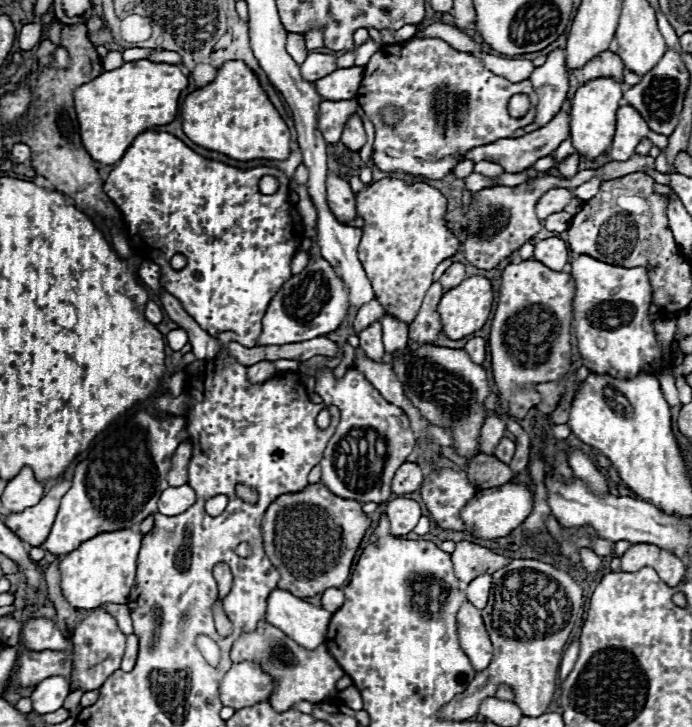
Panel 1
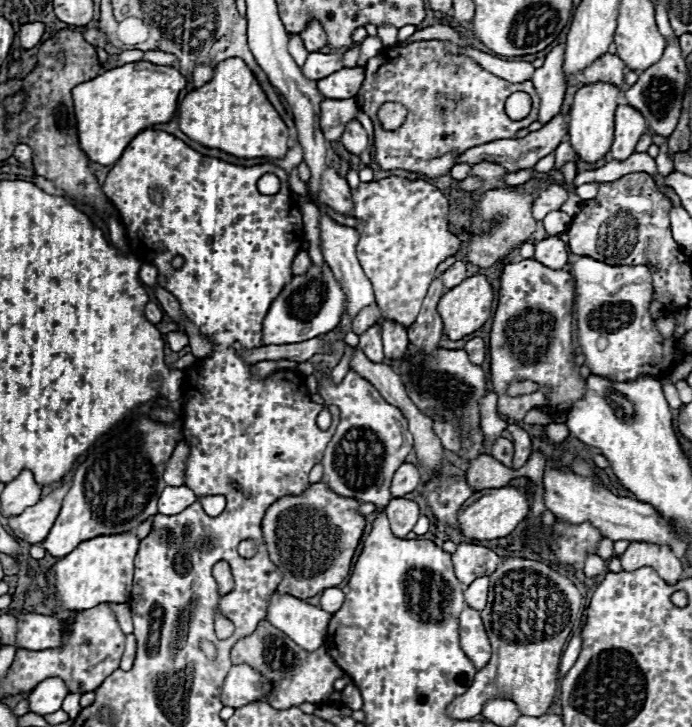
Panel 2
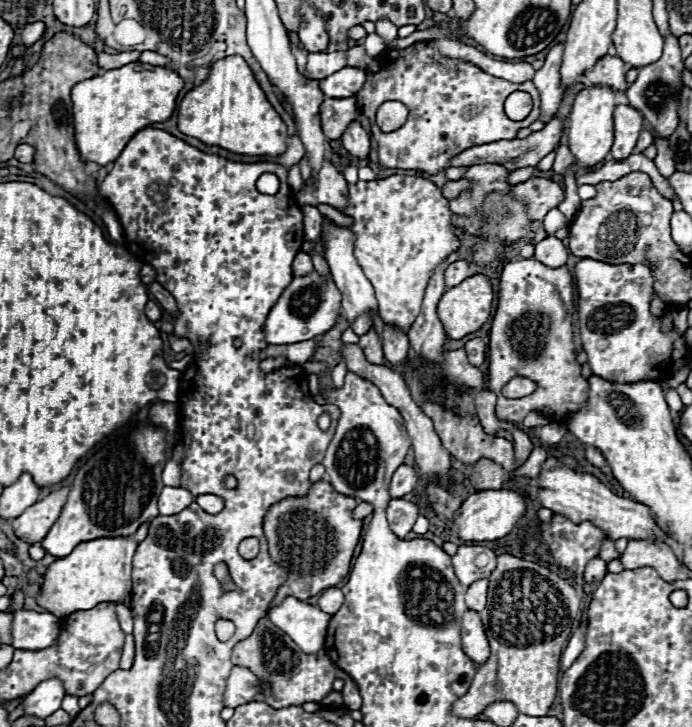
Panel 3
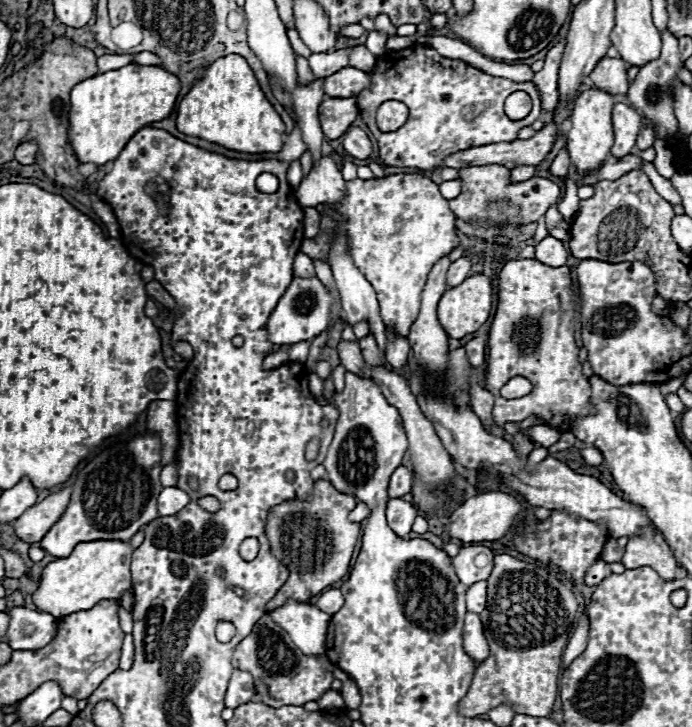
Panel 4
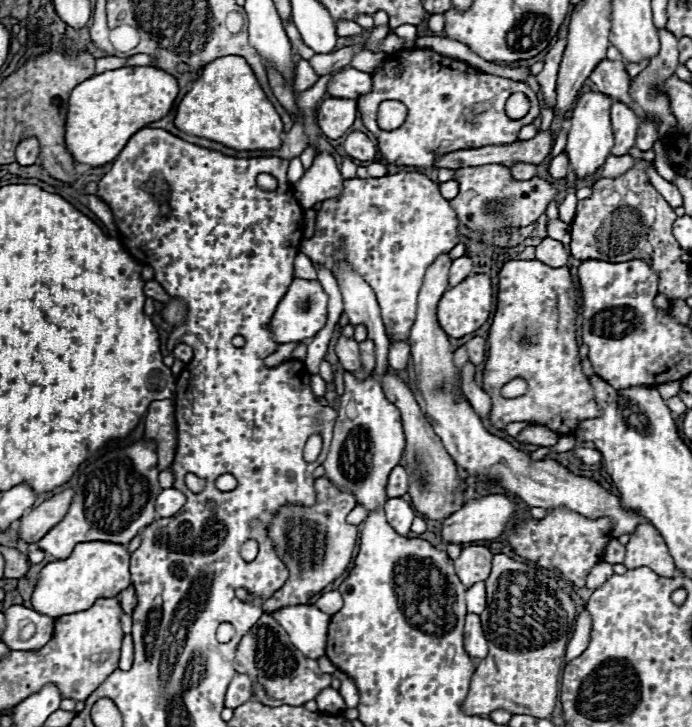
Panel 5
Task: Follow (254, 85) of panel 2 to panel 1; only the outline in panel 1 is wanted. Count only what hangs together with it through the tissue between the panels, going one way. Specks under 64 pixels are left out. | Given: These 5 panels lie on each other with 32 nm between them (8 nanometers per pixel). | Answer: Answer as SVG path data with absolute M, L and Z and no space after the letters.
M228 60L218 68L210 84L190 92L180 106L180 116L182 130L192 142L208 150L218 150L234 160L286 160L290 154L286 122L268 100L254 72L242 60Z

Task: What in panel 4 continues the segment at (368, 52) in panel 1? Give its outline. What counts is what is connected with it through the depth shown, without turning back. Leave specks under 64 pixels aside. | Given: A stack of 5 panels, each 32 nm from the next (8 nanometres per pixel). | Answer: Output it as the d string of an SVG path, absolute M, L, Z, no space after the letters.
M370 32L368 34L368 38L366 38L366 48L372 52L372 54L382 54L384 52L384 48L382 48L382 44L384 44L384 34L382 32Z

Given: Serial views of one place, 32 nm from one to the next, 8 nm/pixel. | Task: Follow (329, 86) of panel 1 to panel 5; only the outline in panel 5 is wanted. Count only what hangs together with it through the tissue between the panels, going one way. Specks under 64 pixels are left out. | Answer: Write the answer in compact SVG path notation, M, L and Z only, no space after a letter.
M350 68L350 70L336 74L328 82L326 90L330 96L342 96L342 98L358 100L366 92L372 92L372 76L368 72L360 72L360 70Z

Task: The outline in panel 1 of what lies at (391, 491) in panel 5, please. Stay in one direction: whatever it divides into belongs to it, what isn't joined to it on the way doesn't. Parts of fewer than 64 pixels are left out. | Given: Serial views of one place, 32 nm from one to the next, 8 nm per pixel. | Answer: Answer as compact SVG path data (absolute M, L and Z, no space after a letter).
M404 462L396 474L394 474L394 480L392 480L392 492L396 496L404 496L404 494L410 494L410 492L416 492L422 484L422 470L418 464L412 464L412 462Z

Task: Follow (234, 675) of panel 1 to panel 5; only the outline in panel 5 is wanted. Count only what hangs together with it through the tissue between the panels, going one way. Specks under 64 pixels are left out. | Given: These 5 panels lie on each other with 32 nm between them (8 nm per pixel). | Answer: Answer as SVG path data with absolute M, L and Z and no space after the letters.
M236 674L226 690L226 708L238 708L252 698L252 680L246 674Z

